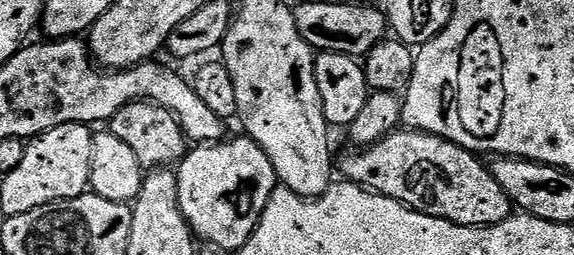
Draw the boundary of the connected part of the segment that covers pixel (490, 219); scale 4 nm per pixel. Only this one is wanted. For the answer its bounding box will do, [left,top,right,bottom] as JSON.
[339,130,511,228]

